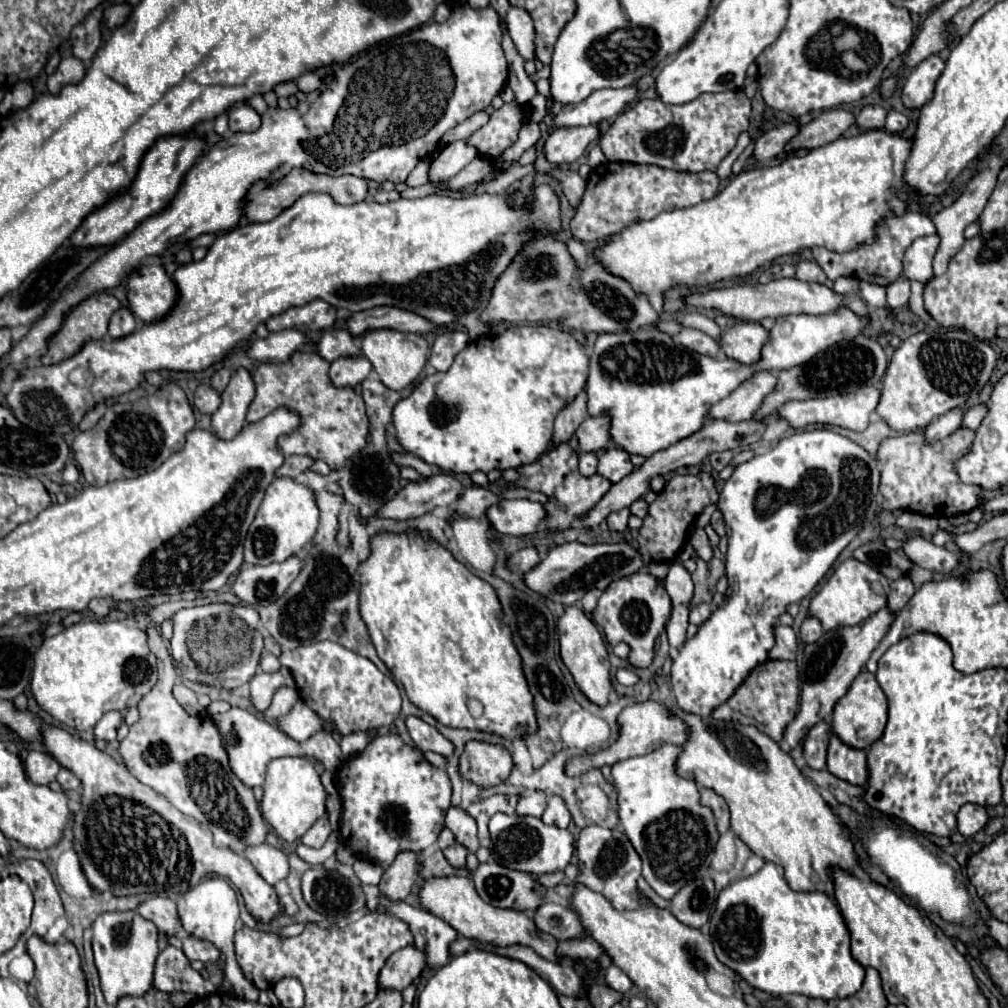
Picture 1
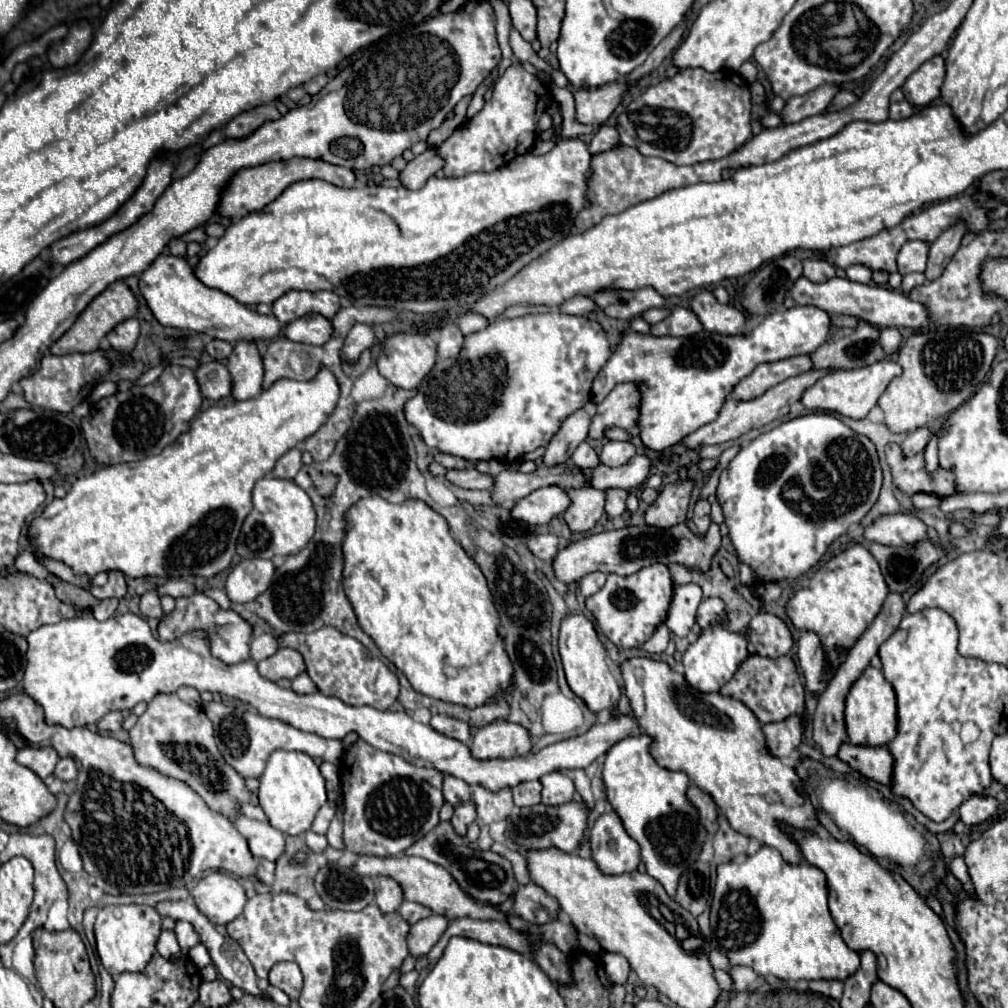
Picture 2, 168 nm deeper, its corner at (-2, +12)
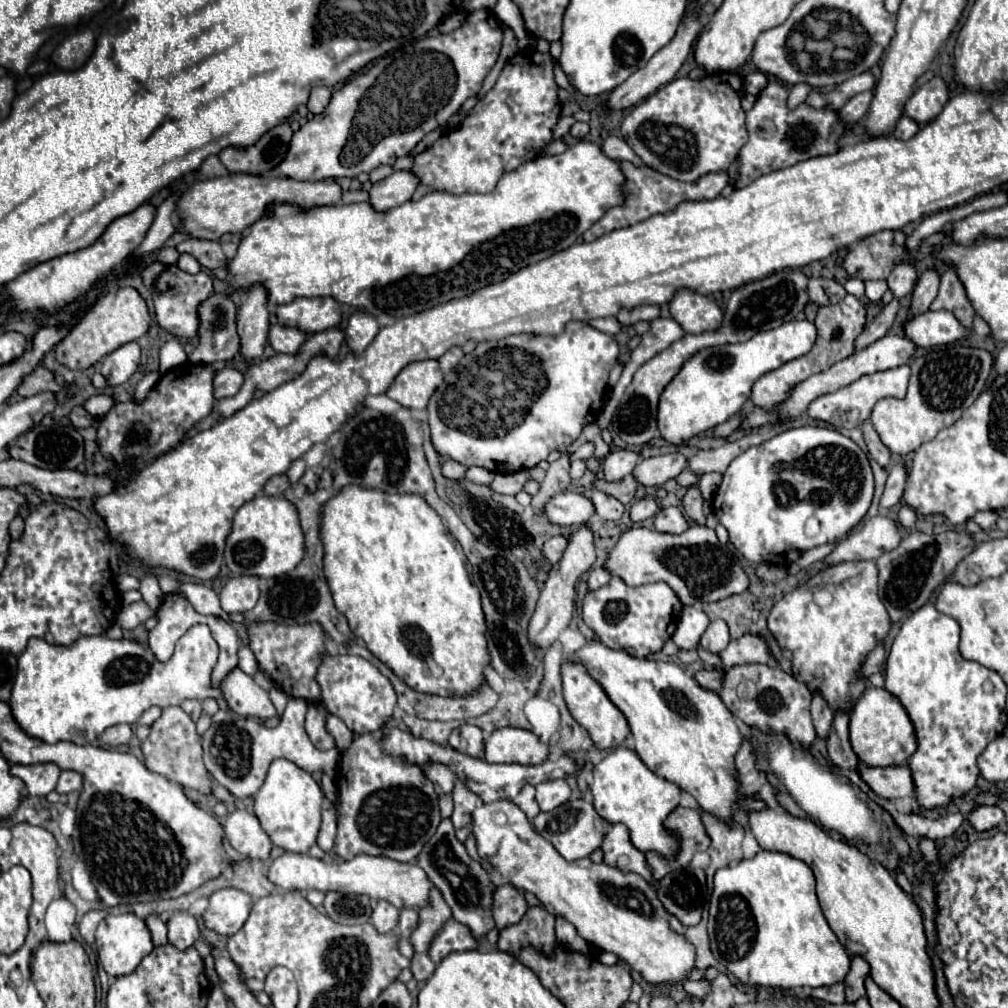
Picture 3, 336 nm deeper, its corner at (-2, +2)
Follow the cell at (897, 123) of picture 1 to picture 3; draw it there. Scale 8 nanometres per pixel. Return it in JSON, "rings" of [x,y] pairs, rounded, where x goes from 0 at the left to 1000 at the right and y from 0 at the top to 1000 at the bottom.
{"rings":[[[894,114],[894,118],[890,120],[888,128],[884,130],[884,134],[888,138],[904,138],[910,130],[912,130],[912,124],[906,118],[902,118],[900,114]]]}

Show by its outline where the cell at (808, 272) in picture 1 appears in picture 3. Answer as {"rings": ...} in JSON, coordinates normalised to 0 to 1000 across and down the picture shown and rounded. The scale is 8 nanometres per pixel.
{"rings":[[[805,275],[803,277],[803,297],[809,303],[824,303],[824,301],[832,301],[838,295],[838,287],[836,283],[832,283],[826,277],[818,277],[818,275]]]}

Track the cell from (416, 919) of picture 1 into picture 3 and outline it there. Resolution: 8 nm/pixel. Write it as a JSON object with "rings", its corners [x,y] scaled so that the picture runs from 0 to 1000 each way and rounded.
{"rings":[[[398,902],[398,930],[400,932],[406,932],[410,922],[414,920],[414,912],[416,912],[416,906],[412,902]]]}

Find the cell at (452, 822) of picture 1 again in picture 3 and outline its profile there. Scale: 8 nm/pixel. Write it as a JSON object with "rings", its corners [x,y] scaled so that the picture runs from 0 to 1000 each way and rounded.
{"rings":[[[428,757],[420,765],[432,777],[432,787],[434,789],[447,789],[449,781],[451,781],[451,769],[441,759]]]}

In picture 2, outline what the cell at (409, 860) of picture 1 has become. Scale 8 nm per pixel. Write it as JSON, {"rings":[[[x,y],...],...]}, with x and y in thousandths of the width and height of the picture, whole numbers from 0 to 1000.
{"rings":[[[378,870],[372,882],[372,896],[380,906],[390,906],[400,896],[400,884],[386,870]]]}

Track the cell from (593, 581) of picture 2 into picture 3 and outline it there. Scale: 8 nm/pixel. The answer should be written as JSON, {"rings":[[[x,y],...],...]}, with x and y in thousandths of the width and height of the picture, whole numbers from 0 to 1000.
{"rings":[[[598,563],[584,564],[584,568],[582,568],[582,586],[592,586],[594,582],[602,580],[604,574],[606,574],[606,570]]]}

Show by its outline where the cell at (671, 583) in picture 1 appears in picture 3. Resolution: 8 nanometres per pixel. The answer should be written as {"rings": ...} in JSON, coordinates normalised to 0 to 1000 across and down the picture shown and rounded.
{"rings":[[[678,602],[676,606],[676,614],[674,620],[668,628],[668,636],[674,644],[689,644],[693,638],[693,632],[697,630],[697,626],[703,620],[703,612],[691,604],[691,602]]]}

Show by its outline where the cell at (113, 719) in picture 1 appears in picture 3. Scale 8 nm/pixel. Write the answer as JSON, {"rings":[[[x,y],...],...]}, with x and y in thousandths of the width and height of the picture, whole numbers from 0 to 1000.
{"rings":[[[114,719],[114,721],[108,721],[100,731],[98,735],[104,737],[104,739],[110,739],[110,741],[116,741],[116,739],[122,739],[130,733],[130,721],[128,719]]]}

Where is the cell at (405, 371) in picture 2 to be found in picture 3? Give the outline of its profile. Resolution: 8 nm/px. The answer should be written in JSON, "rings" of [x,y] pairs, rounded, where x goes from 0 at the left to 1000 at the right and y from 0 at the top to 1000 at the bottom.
{"rings":[[[432,356],[410,358],[390,376],[384,392],[406,406],[422,406],[430,388],[439,380],[439,370]]]}

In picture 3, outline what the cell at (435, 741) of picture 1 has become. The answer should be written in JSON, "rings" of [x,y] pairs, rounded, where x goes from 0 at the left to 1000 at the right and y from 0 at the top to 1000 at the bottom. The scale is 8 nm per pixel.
{"rings":[[[457,719],[447,725],[445,739],[457,747],[467,749],[467,751],[477,751],[477,747],[479,747],[477,723],[471,719]]]}

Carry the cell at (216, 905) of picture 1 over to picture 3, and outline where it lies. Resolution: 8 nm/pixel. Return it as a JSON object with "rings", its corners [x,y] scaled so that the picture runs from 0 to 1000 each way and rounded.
{"rings":[[[217,882],[207,890],[201,916],[217,928],[231,928],[241,920],[249,904],[249,890],[237,882]]]}

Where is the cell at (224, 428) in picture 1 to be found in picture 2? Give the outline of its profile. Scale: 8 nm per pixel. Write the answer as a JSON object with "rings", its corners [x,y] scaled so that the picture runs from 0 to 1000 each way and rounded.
{"rings":[[[235,338],[225,356],[225,366],[231,374],[231,396],[243,398],[259,390],[261,360],[253,338]]]}

